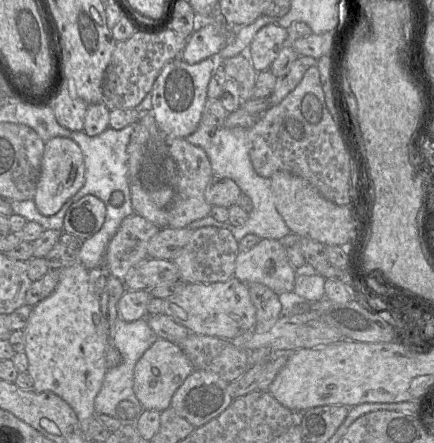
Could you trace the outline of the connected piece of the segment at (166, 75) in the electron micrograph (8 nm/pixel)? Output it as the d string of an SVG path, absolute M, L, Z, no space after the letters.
M176 57L164 66L151 90L152 110L161 131L171 137L186 138L197 130L214 70L215 65L211 58L190 65L181 57Z

